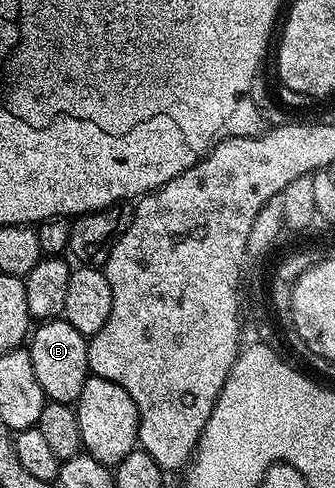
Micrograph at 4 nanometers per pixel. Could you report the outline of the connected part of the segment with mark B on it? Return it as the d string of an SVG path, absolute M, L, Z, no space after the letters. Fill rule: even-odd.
M64 317L46 319L32 328L31 338L27 343L31 365L35 365L35 377L43 385L46 400L55 403L76 404L79 393L83 393L85 380L89 378L89 344L86 336L75 329Z

